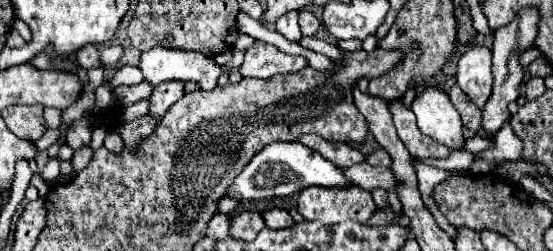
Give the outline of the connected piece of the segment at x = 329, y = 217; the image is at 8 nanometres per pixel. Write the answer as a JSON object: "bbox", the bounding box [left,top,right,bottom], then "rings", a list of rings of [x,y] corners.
{"bbox":[297,187,377,225],"rings":[[[307,187],[299,193],[297,209],[305,219],[317,219],[323,225],[335,225],[343,221],[367,223],[377,209],[369,191],[351,187]]]}

